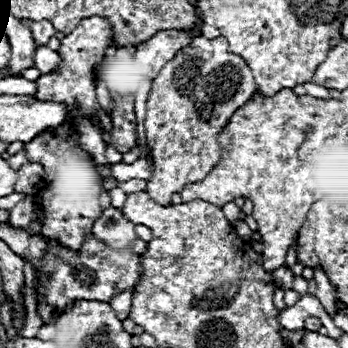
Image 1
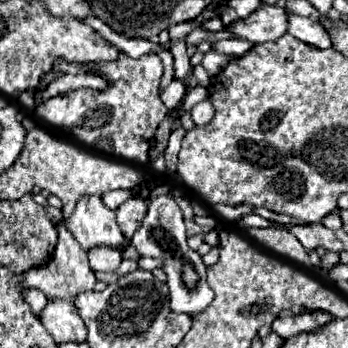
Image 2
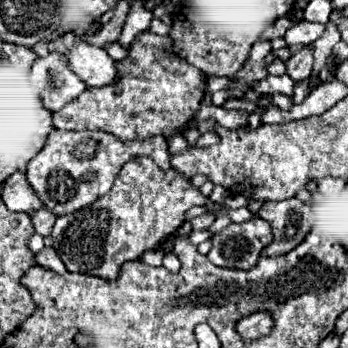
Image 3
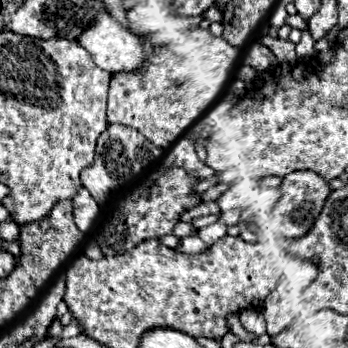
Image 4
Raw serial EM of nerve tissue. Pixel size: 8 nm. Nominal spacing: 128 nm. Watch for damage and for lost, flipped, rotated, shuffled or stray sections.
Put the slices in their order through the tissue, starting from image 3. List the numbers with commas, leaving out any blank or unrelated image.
3, 4, 1, 2

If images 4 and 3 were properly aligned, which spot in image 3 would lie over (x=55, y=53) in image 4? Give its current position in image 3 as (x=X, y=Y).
(x=15, y=46)

